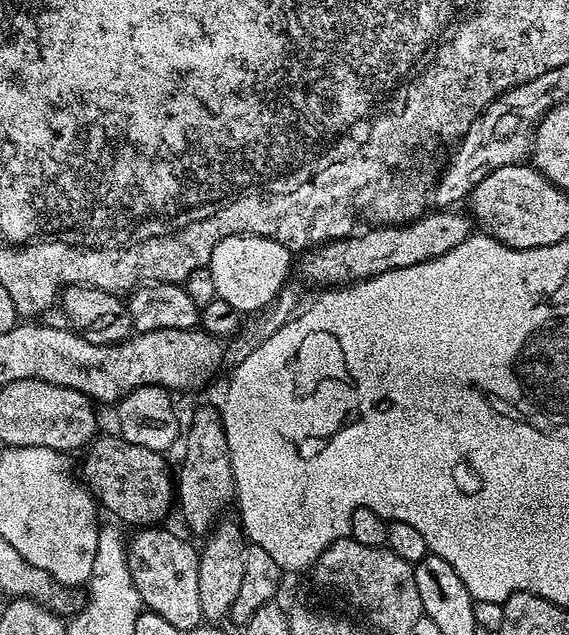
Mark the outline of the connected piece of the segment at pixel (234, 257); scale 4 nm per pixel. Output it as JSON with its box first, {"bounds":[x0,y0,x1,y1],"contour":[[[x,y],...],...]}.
{"bounds":[208,235,292,313],"contour":[[[229,235],[212,249],[208,270],[215,285],[217,298],[228,301],[239,313],[258,313],[277,300],[286,273],[290,269],[292,253],[284,245],[259,235]]]}

